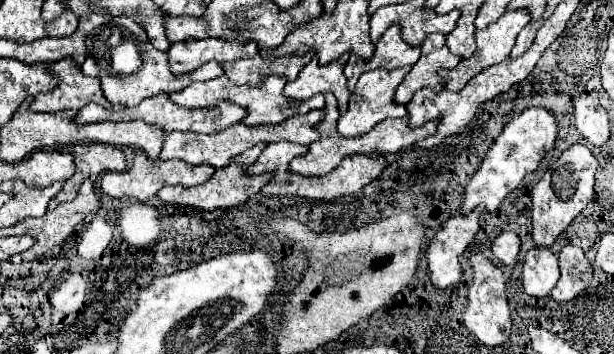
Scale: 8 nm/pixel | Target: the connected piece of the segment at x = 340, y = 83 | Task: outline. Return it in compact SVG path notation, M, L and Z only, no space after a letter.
M341 55L337 61L331 61L327 65L319 65L317 59L307 63L299 77L285 85L283 93L289 101L307 101L315 93L327 93L331 91L337 97L339 103L339 115L343 115L349 107L349 91L347 91L347 79L343 75L343 67L347 63L349 55Z

